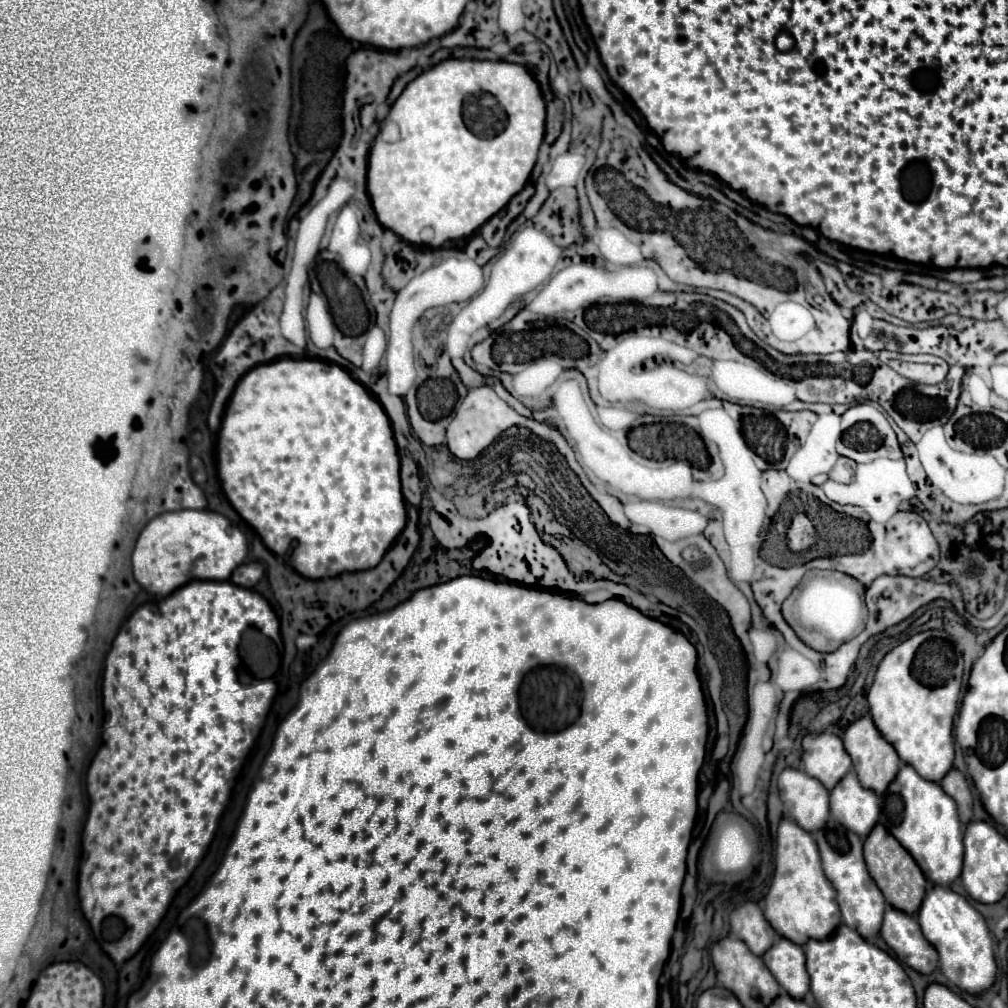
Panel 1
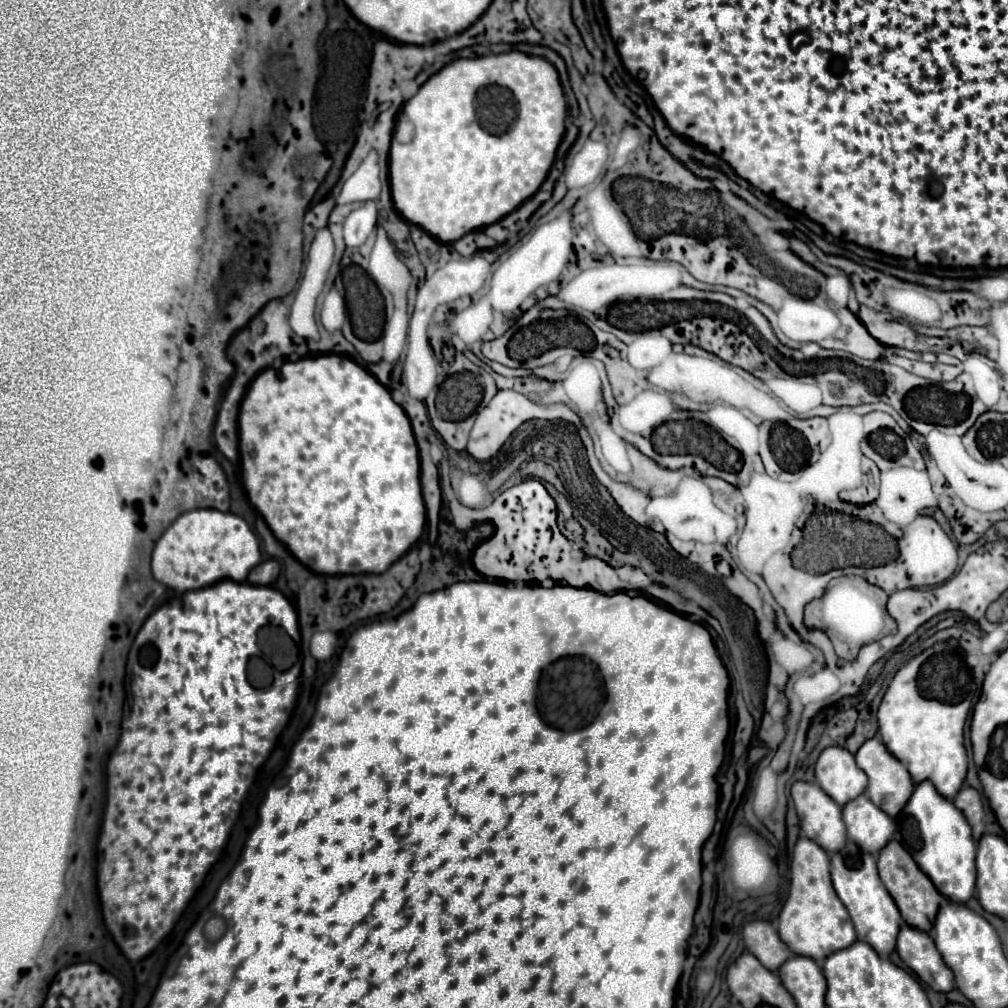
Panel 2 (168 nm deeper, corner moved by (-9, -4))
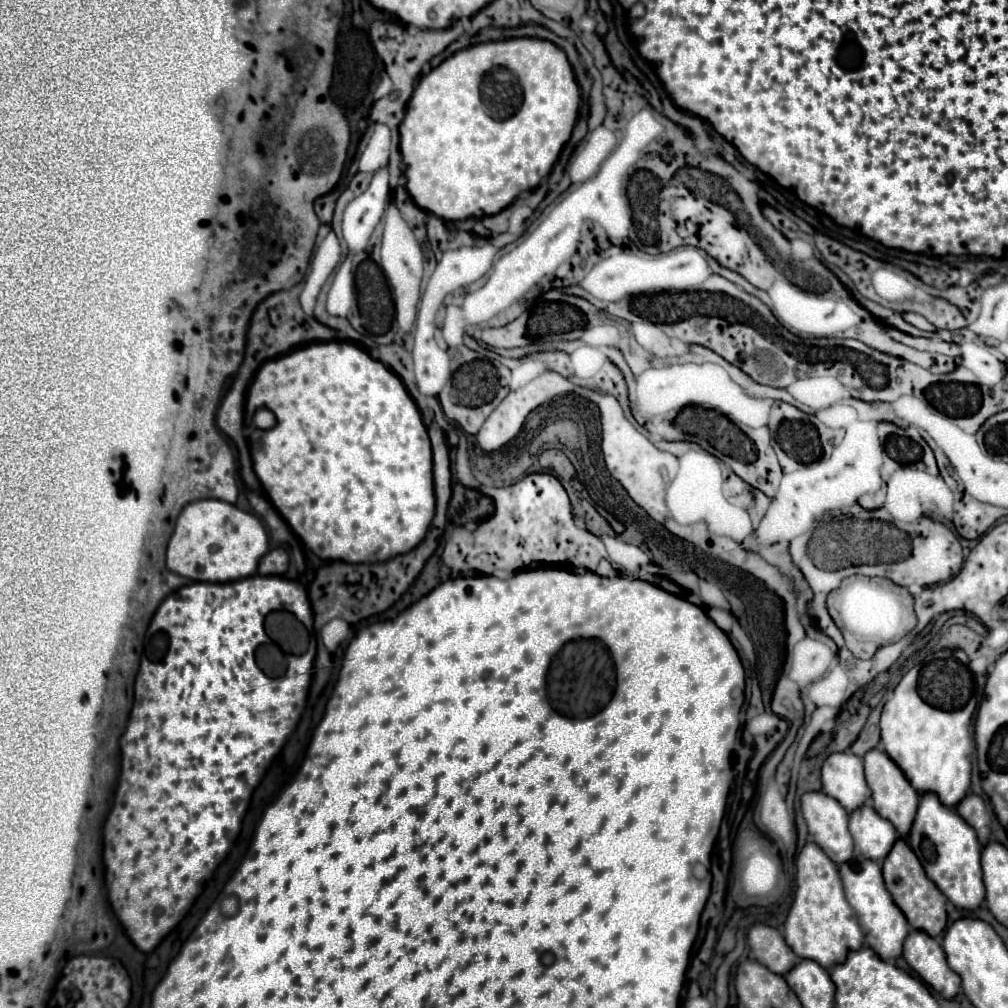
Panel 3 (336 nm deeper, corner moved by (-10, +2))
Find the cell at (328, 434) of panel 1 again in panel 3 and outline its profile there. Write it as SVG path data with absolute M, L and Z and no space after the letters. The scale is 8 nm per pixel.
M322 341L322 343L306 345L302 349L286 353L278 359L270 359L268 363L264 363L264 367L260 367L260 371L248 391L246 411L258 411L260 407L270 409L276 415L276 425L268 431L254 429L248 437L254 471L256 471L258 479L262 481L262 487L270 495L272 503L280 511L280 515L288 521L292 531L306 543L306 547L312 549L314 555L318 555L320 559L340 559L346 563L378 563L378 561L386 561L394 555L412 551L424 539L424 535L434 519L434 509L436 509L430 437L428 437L428 431L420 419L420 411L418 411L414 399L408 395L400 377L396 373L392 373L384 363L372 359L366 351L362 351L360 347L356 347L356 343L350 343L350 341Z

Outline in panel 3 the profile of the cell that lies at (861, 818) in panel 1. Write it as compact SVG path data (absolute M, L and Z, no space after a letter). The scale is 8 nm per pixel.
M870 803L850 815L850 833L856 849L872 861L884 861L892 843L898 839L894 825L882 819Z

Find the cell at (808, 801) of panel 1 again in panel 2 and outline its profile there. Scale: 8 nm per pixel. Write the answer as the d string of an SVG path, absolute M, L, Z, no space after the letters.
M797 781L791 797L799 815L801 835L819 843L825 851L839 851L845 845L845 825L841 805L831 801L817 783Z

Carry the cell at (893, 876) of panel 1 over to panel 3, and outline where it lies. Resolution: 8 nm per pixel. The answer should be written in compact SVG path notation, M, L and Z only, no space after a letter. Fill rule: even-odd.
M898 839L892 847L892 851L888 853L888 857L884 859L882 863L882 869L884 869L884 881L886 881L886 887L890 891L890 895L894 897L896 905L900 907L900 911L906 915L908 923L918 929L918 931L924 931L932 937L940 935L946 927L946 897L942 895L942 891L926 877L924 869L920 867L920 861L916 859L916 855L912 853L912 849L908 847L908 843L904 839ZM900 877L900 881L896 883L894 879Z

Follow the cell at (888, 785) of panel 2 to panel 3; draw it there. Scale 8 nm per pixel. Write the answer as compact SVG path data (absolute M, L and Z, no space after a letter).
M878 749L866 753L864 769L868 787L872 789L872 807L876 807L876 813L888 819L902 837L908 837L908 827L912 827L912 815L916 815L916 803L920 803L920 793L908 783L896 763L892 763L892 759L888 759L888 755Z

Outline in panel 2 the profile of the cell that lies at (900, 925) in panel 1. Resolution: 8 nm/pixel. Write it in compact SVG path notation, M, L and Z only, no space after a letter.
M903 923L897 937L897 953L903 963L931 989L941 993L953 989L953 973L947 969L943 957L935 949L933 937L927 931Z

